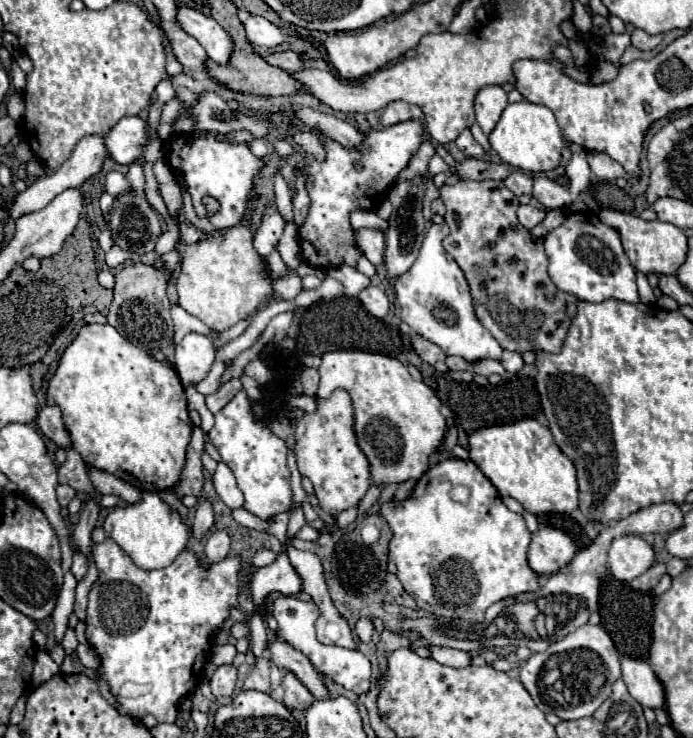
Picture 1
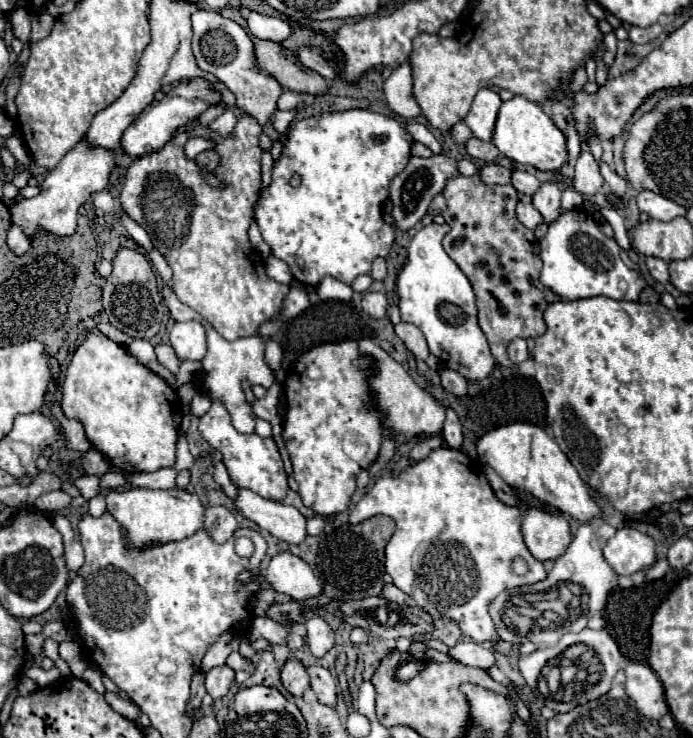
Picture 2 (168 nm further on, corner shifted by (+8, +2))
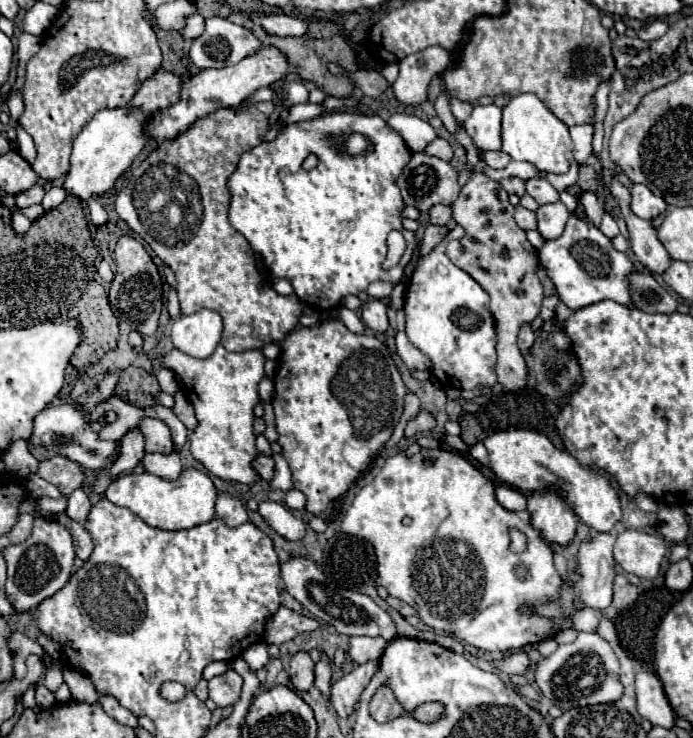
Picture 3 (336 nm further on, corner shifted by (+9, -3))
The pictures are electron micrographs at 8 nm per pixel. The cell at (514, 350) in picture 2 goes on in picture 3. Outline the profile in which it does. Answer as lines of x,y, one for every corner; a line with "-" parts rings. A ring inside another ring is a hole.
524,325
524,327
520,329
520,333
518,333
518,347
520,347
520,353
522,353
522,355
528,355
532,343
534,343
534,333
532,333
530,325

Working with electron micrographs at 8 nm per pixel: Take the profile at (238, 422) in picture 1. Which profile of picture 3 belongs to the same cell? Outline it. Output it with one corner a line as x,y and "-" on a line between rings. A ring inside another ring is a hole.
258,453
252,461
252,469
258,473
260,479
264,481
272,481
274,477
274,457
272,455
264,455
264,453

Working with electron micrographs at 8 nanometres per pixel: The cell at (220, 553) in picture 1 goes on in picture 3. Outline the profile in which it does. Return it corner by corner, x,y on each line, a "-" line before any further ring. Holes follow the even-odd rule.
228,493
220,495
216,501
216,519
222,519
228,527
240,527
242,523
248,521
248,513
244,509
242,499
232,497

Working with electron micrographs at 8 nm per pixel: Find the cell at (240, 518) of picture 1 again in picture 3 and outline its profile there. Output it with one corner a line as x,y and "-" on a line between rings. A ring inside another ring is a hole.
320,651
320,659
314,667
314,675
316,675
316,689
320,689
326,697
328,697
328,689
330,689
330,675
332,675
332,667
330,667
330,659
324,651

